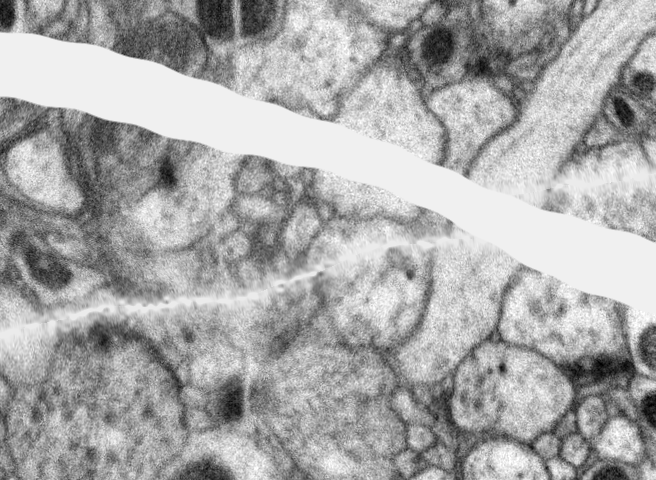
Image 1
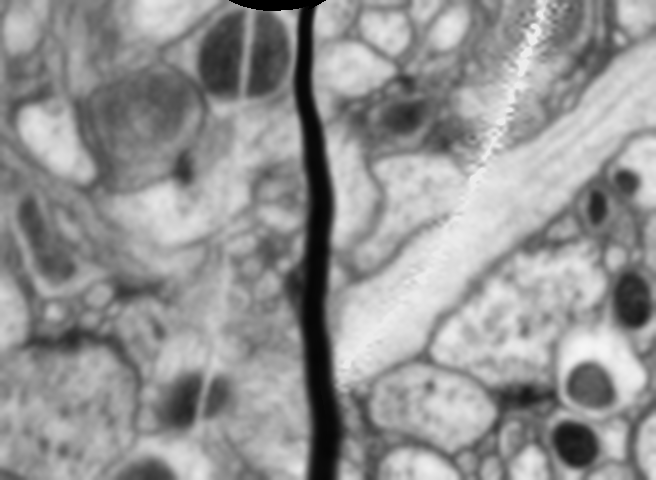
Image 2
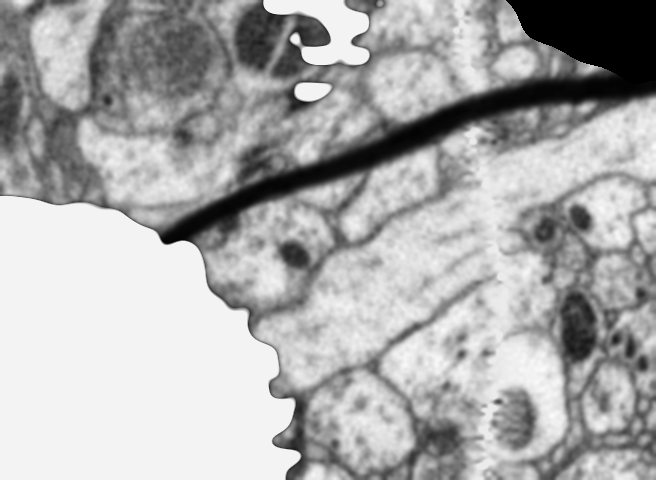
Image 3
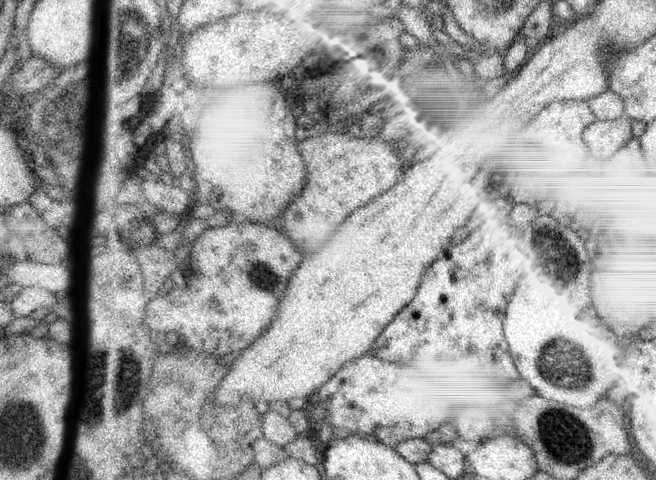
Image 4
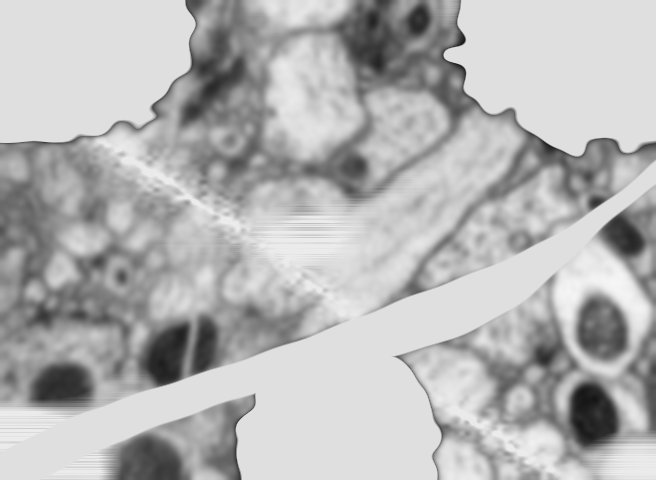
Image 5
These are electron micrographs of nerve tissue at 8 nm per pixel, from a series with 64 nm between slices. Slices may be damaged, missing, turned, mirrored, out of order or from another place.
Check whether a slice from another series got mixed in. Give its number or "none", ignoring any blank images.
none

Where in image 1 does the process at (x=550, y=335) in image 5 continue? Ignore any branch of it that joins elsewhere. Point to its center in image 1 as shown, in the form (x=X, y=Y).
(x=568, y=304)

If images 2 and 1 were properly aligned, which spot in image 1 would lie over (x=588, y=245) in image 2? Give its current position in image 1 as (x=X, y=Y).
(x=627, y=144)

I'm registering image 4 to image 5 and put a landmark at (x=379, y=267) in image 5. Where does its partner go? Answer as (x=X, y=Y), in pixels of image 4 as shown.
(x=335, y=331)

